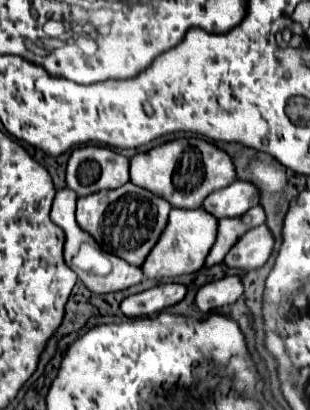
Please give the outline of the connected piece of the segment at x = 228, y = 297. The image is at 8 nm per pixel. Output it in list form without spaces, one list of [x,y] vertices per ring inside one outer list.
[[[224,276],[220,280],[214,280],[210,284],[204,284],[194,298],[194,304],[202,310],[202,312],[212,312],[216,308],[234,304],[240,300],[244,288],[238,276]]]

